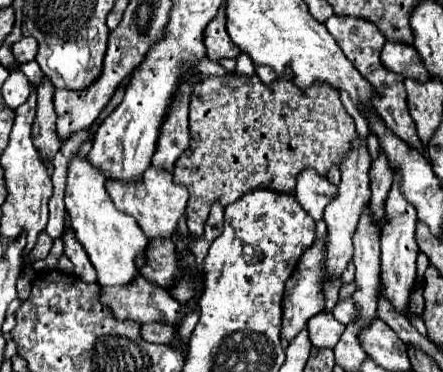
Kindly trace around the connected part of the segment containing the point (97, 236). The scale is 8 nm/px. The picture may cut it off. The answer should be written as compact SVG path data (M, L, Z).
M78 154L70 162L64 202L72 218L74 236L84 246L92 266L98 272L98 284L100 286L132 284L140 274L136 258L146 252L148 240L132 216L126 216L120 210L116 210L106 192L106 178L96 168L86 164L86 160L80 158Z

